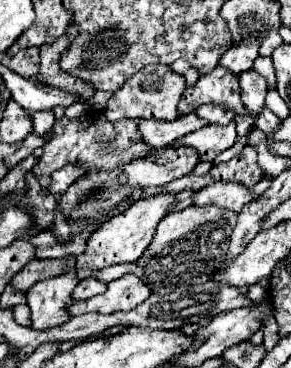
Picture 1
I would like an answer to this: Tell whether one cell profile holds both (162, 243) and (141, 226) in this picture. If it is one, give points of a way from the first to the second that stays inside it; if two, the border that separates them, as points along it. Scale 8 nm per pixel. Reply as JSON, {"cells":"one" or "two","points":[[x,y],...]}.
{"cells":"two","points":[[103,269],[120,263],[136,262],[152,242],[156,225],[169,213]]}

